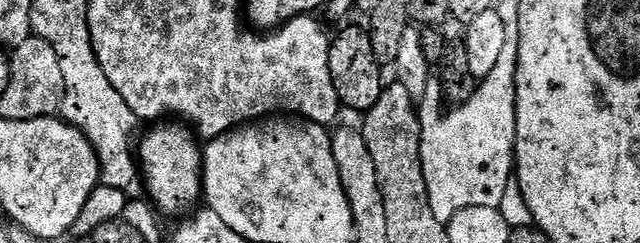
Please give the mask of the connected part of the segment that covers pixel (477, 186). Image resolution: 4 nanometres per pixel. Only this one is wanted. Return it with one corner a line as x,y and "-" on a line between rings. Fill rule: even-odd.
508,49
496,61
488,79
481,80
476,93
466,103
451,108
450,113
444,115
444,97
439,88
429,88
419,102
421,167
428,185
432,213
441,223
447,224
462,209
500,208
515,168
517,72
518,54

